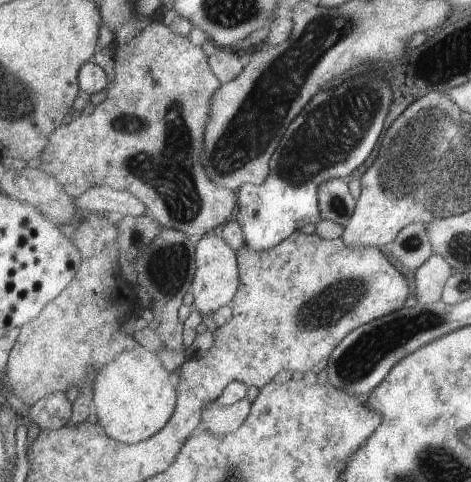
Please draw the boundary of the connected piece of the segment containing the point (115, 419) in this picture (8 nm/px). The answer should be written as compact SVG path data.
M141 345L119 354L97 376L92 401L98 417L97 423L117 442L133 445L146 441L175 414L179 394L174 384L171 384L169 374L171 372L163 368L156 352Z

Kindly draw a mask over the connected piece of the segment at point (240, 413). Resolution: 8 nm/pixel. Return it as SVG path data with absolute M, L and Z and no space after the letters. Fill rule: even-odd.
M245 396L241 402L236 402L231 406L221 406L218 397L205 406L202 420L207 422L207 429L213 434L231 434L245 424L245 420L251 414L253 403L253 400L247 400Z

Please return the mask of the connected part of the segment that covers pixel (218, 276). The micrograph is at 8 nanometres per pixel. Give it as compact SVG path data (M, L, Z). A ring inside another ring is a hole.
M208 234L196 243L197 274L191 292L194 294L194 309L201 316L211 317L221 308L229 307L241 286L240 265L237 251L233 250L222 235Z

